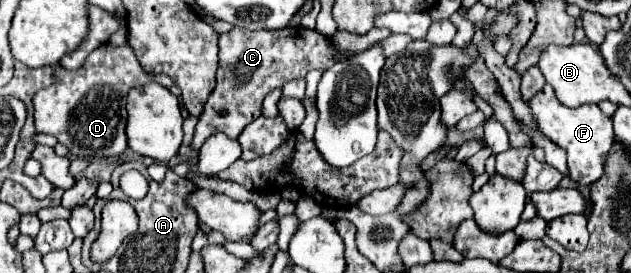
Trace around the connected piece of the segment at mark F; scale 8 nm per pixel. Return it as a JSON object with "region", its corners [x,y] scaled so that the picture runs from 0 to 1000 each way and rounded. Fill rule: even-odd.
{"region":[[[868,308],[840,366],[840,396],[859,491],[900,557],[900,645],[919,681],[941,674],[957,637],[960,579],[973,535],[970,440],[957,425],[945,381],[929,381],[919,396],[900,396],[887,381],[878,322],[872,322]]]}

